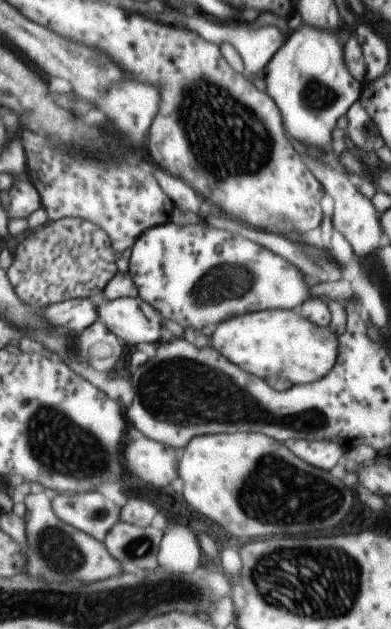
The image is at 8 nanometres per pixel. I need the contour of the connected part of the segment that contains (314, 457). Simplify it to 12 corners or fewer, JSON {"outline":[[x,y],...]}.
{"outline":[[287,440],[295,456],[322,470],[337,463],[343,448],[335,442]]}

